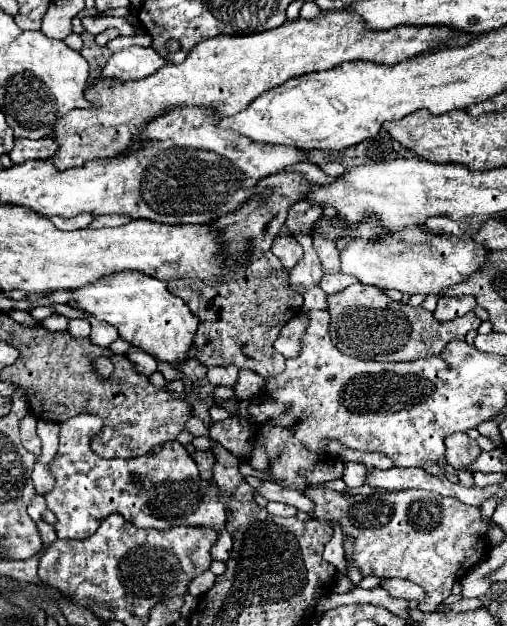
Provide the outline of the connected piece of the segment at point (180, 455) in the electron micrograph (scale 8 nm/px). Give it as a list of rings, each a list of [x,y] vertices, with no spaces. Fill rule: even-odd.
[[[79,413],[67,421],[61,423],[61,435],[59,435],[59,449],[55,459],[47,465],[55,485],[45,495],[47,507],[55,513],[55,531],[59,539],[87,539],[91,537],[101,521],[109,517],[111,513],[123,515],[127,521],[131,521],[135,527],[151,527],[151,529],[171,529],[179,525],[187,527],[207,527],[217,531],[217,541],[211,547],[211,557],[219,561],[227,561],[231,553],[231,535],[225,529],[227,519],[227,503],[221,501],[223,491],[213,485],[211,481],[203,481],[199,475],[199,469],[193,461],[193,457],[187,453],[187,449],[179,441],[171,441],[161,447],[161,451],[153,455],[143,455],[135,459],[103,459],[93,453],[91,439],[93,429],[103,429],[103,419],[93,413]]]

